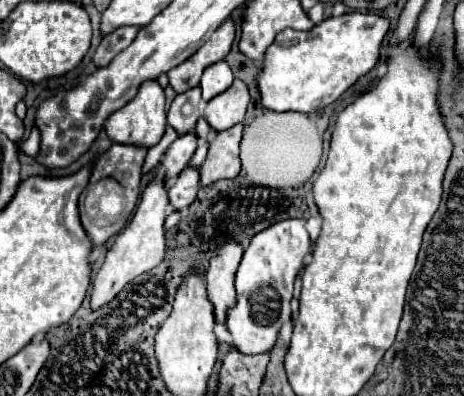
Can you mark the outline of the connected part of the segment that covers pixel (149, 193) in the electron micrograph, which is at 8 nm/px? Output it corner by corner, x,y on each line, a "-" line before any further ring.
152,180
144,196
136,208
134,218
126,224
126,228
116,236
112,248
106,254
106,260
98,274
92,280
92,294
90,294
90,308
100,310
108,302
112,302
122,288
132,282
136,276
152,270
158,266
166,254
166,240
164,240
164,220
172,212
168,202
168,188
162,184
162,180

